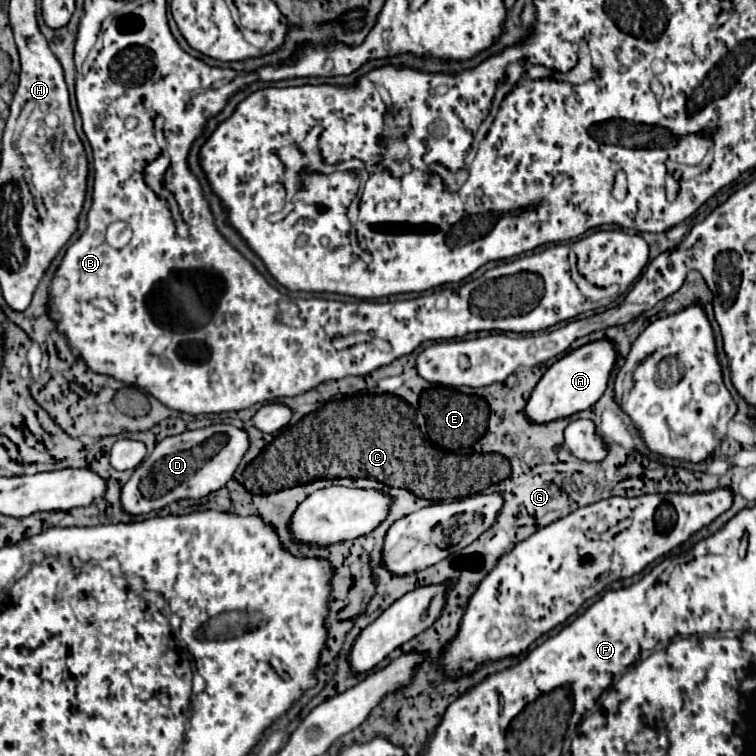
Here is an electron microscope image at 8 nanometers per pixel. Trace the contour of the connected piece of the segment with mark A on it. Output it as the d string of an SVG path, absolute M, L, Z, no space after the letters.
M607 339L583 345L567 353L563 359L559 359L547 369L547 373L533 389L525 405L525 417L531 423L551 423L589 409L603 395L613 365L615 365L615 349Z

